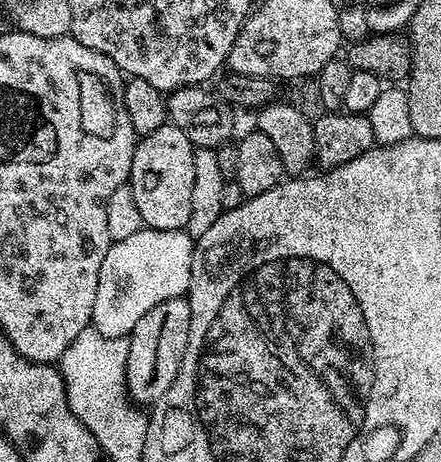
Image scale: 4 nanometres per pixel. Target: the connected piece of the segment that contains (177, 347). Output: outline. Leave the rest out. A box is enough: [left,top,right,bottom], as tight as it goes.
[126,297,192,405]

